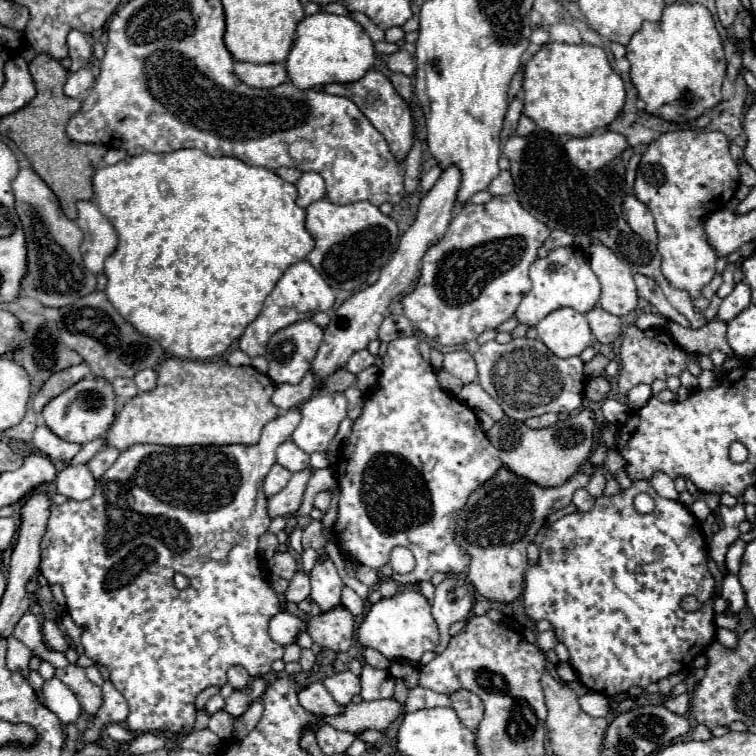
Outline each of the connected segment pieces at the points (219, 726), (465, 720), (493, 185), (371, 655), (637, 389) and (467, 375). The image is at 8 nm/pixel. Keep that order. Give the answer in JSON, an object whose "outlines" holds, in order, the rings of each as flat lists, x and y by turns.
{"outlines":[[[220,710,216,714,210,716,210,726,208,726,212,732,216,732,220,738,230,738,232,736,232,728,234,728,234,718]],[[468,690,454,692,450,696,450,700,452,700,452,708,456,710,460,722,474,732,478,728,480,720,484,718,484,704,482,704,482,700,476,694,468,692]],[[500,172,488,186,488,192,494,196,506,196,514,192,514,180,510,172]],[[366,648,366,650,364,650,364,662,370,664,370,666,374,666,374,668,384,668,384,670,388,670,390,664,392,664,392,660,388,660,386,656,382,656,382,654,380,654,378,650,374,650,374,648]],[[640,384,640,386,634,386,630,392,628,392,628,406,632,410,640,410,642,406,648,404,648,400,652,398,652,388,648,384]],[[456,350,456,352,444,354,444,370,454,374,454,376,458,376,464,384,474,382,476,376,478,376,474,358,464,350]]]}

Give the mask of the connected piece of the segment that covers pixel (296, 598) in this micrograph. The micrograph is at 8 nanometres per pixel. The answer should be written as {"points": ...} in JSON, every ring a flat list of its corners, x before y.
{"points":[[302,570,296,572,296,576,290,580,290,586,286,590,286,600,288,602,300,602,310,596,310,576]]}

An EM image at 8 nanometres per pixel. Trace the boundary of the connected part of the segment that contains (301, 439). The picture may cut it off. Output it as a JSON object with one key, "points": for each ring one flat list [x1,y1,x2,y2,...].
{"points":[[320,392,300,406,302,420,292,434,292,442,304,452,326,450,338,432,340,422,348,414,348,400,344,394]]}

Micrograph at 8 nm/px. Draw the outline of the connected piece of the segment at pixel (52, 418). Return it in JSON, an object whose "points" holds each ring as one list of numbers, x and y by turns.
{"points":[[88,376,80,380,76,386,68,388,64,394,52,398,48,406,42,410,46,426,60,438,76,444,86,444,94,438,100,438,108,432,116,418,116,392,112,384,104,378]]}

